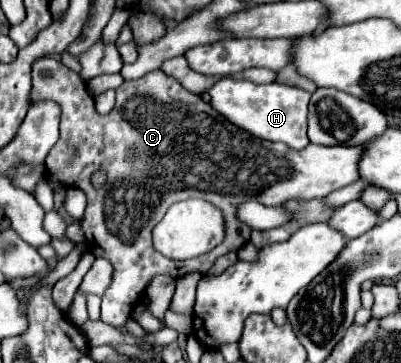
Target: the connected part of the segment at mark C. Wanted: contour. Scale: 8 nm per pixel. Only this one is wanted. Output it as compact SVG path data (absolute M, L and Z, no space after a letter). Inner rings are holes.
M42 57L36 61L36 65L32 65L32 69L34 69L32 101L52 99L62 107L60 139L50 149L44 161L46 171L56 173L56 177L62 183L68 183L68 187L76 187L86 193L88 207L84 217L80 219L86 245L96 257L104 257L114 265L112 285L102 297L102 321L108 325L124 327L136 299L144 295L144 289L154 275L162 273L162 275L182 277L192 271L206 275L220 255L226 255L228 251L238 251L242 245L246 245L250 241L252 229L244 225L236 215L240 203L248 199L256 199L258 203L264 205L284 205L286 201L292 199L310 201L310 199L326 197L328 193L358 181L358 159L362 147L344 147L344 145L324 147L324 145L310 143L300 151L292 151L284 143L258 139L248 131L232 125L210 103L206 103L200 95L186 91L180 85L180 81L166 75L162 69L146 73L144 77L134 81L124 81L116 89L116 107L106 117L96 115L94 98L88 95L86 85L78 79L78 73L64 67L58 59ZM130 151L136 151L136 159L130 159ZM100 169L106 173L106 183L100 189L96 189L92 185L92 175ZM190 197L202 197L212 205L216 205L218 209L222 209L224 219L228 219L226 239L216 249L212 249L212 253L206 253L204 257L196 257L190 261L168 261L166 257L154 251L152 229L164 217L164 213L172 203Z

